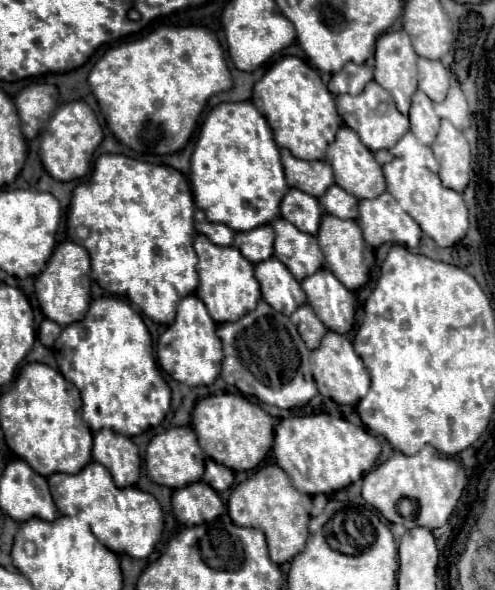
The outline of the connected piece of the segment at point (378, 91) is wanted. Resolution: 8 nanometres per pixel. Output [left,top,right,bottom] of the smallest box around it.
[337,82,409,150]

